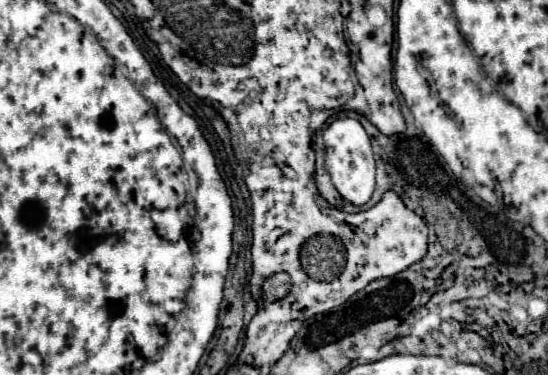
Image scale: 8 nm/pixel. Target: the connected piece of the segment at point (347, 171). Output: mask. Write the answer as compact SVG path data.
M338 118L324 130L324 144L326 144L326 170L332 176L332 182L340 196L354 206L364 206L374 192L374 156L370 138L364 132L362 124L352 118Z

